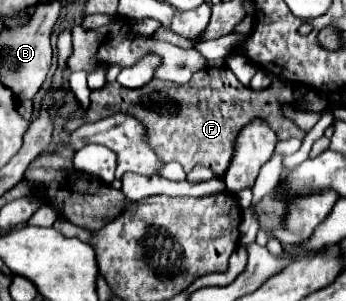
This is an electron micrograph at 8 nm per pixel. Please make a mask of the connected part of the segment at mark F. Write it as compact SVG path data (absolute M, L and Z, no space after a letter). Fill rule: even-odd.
M207 67L193 73L193 79L187 85L153 79L151 85L143 89L123 89L117 81L107 83L103 89L91 93L89 109L77 117L71 117L65 129L73 131L75 127L83 125L83 121L99 121L115 113L131 113L139 117L143 125L151 125L151 129L147 129L147 137L151 137L151 149L155 149L155 155L163 163L177 161L183 165L185 173L197 165L203 165L213 169L217 175L223 175L229 165L237 133L253 117L267 119L267 123L277 131L279 139L303 139L307 135L307 131L295 125L295 121L287 121L283 113L279 113L279 105L283 105L283 101L295 109L291 83L281 81L279 77L275 77L267 89L253 91L243 87L229 67Z

